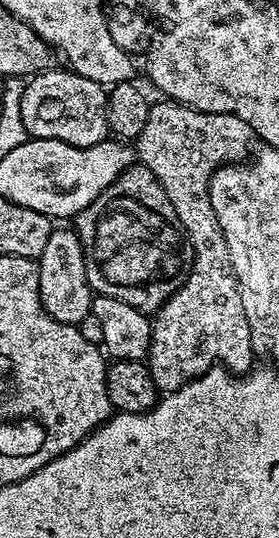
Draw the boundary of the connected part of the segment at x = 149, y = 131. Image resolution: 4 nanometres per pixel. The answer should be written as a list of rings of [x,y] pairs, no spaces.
[[[161,99],[158,105],[157,102],[150,104],[149,114],[147,115],[147,127],[143,127],[143,131],[136,139],[135,153],[139,158],[140,164],[145,165],[155,175],[155,179],[159,179],[163,191],[167,191],[167,199],[171,199],[171,207],[175,207],[175,215],[181,220],[181,225],[185,228],[185,233],[189,237],[189,242],[193,248],[193,269],[189,273],[189,280],[183,283],[181,290],[170,301],[166,301],[152,318],[153,338],[151,339],[147,364],[151,371],[151,379],[155,379],[155,387],[162,394],[177,392],[187,382],[208,373],[216,365],[224,367],[229,372],[238,375],[244,375],[254,368],[255,362],[253,362],[253,357],[255,358],[255,351],[251,347],[251,331],[247,327],[247,315],[243,311],[243,299],[241,298],[241,292],[239,291],[237,280],[231,267],[231,259],[227,251],[227,239],[223,239],[223,231],[219,227],[219,219],[215,219],[215,211],[211,207],[211,199],[209,198],[209,181],[212,179],[214,171],[221,168],[222,165],[236,165],[246,160],[251,153],[249,144],[252,141],[255,141],[253,129],[247,123],[243,123],[243,119],[239,119],[235,115],[227,115],[226,113],[204,113],[198,109],[192,109],[186,105],[180,105],[177,101],[168,99]]]

